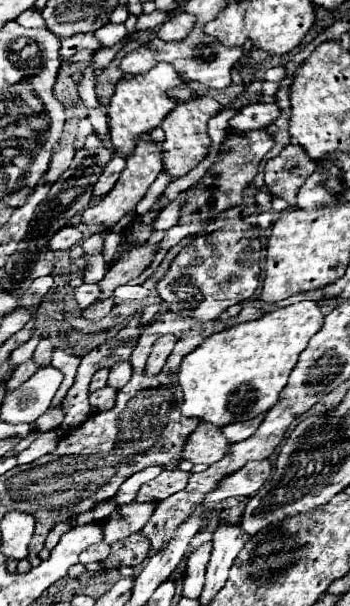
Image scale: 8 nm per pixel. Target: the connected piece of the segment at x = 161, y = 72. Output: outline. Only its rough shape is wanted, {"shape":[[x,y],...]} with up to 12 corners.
{"shape":[[167,62],[119,80],[107,106],[113,148],[133,152],[185,88]]}

